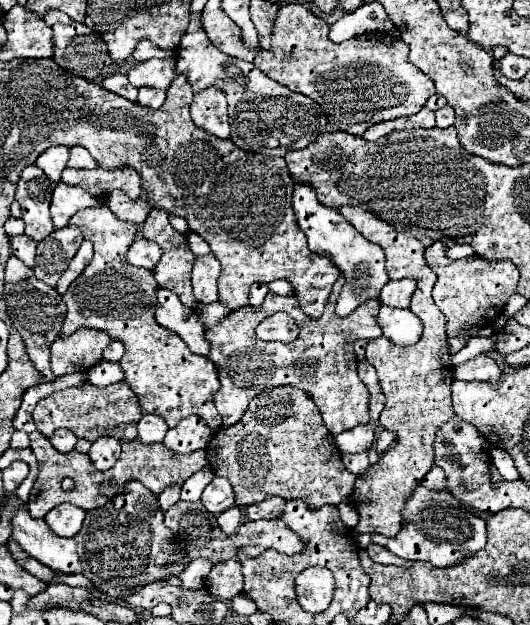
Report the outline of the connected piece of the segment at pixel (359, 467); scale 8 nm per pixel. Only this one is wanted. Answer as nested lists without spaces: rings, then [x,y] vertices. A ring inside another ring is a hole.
[[[357,453],[357,455],[343,455],[343,463],[345,467],[355,473],[355,475],[363,475],[369,467],[369,459],[367,453]]]

